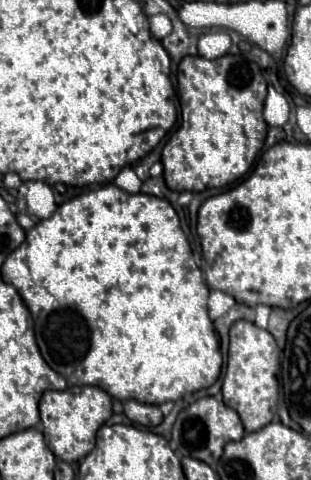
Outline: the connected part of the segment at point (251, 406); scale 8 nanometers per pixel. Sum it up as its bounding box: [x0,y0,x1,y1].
[222,319,279,431]

